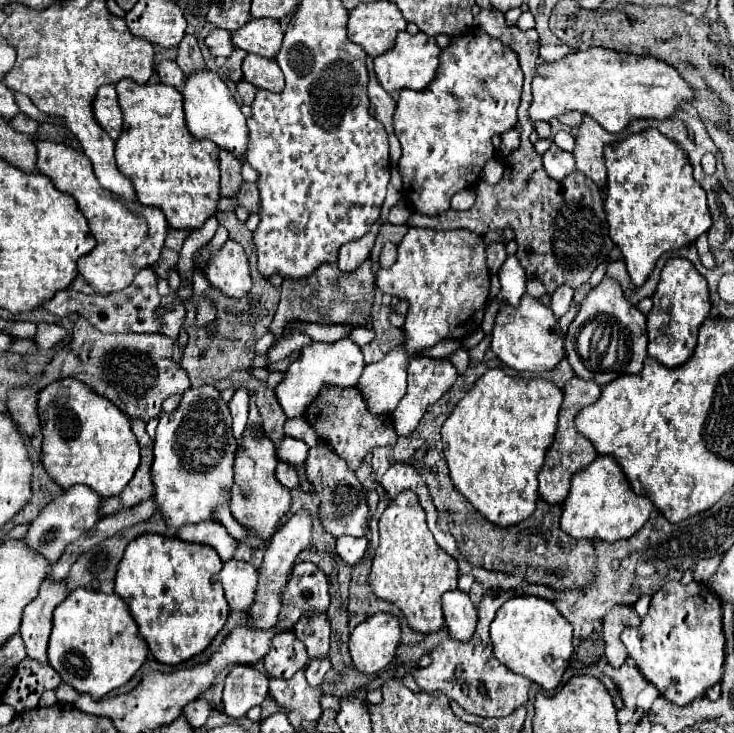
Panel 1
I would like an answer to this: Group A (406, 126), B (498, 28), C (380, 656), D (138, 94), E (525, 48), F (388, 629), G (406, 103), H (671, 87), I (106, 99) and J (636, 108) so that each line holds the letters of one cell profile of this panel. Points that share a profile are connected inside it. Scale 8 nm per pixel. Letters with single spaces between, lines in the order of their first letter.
A G
B E
C F
D
H J
I

